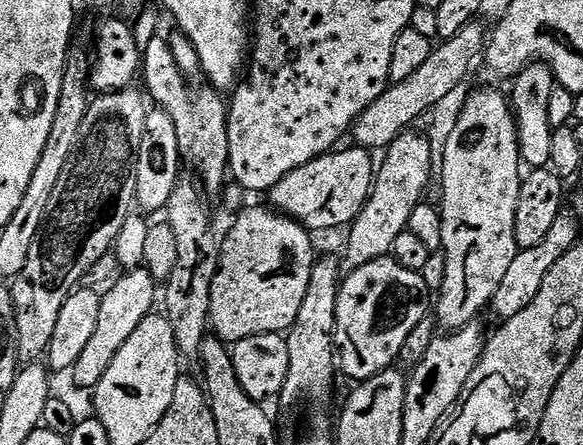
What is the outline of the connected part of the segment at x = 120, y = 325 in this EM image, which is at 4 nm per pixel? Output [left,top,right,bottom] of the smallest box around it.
[73,268,157,388]

